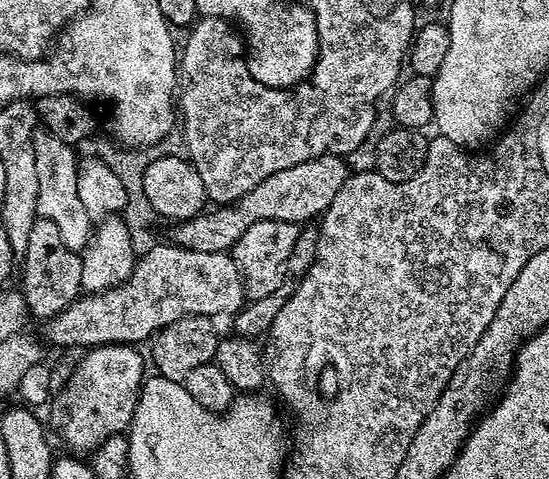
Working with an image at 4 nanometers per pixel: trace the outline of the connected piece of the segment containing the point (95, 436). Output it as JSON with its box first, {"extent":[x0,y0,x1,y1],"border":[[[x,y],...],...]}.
{"extent":[49,343,145,456],"border":[[[126,343],[90,348],[72,369],[67,384],[54,392],[49,403],[50,426],[53,431],[55,426],[56,433],[76,451],[72,451],[76,456],[90,456],[106,439],[130,428],[145,378],[143,359],[135,351]]]}

